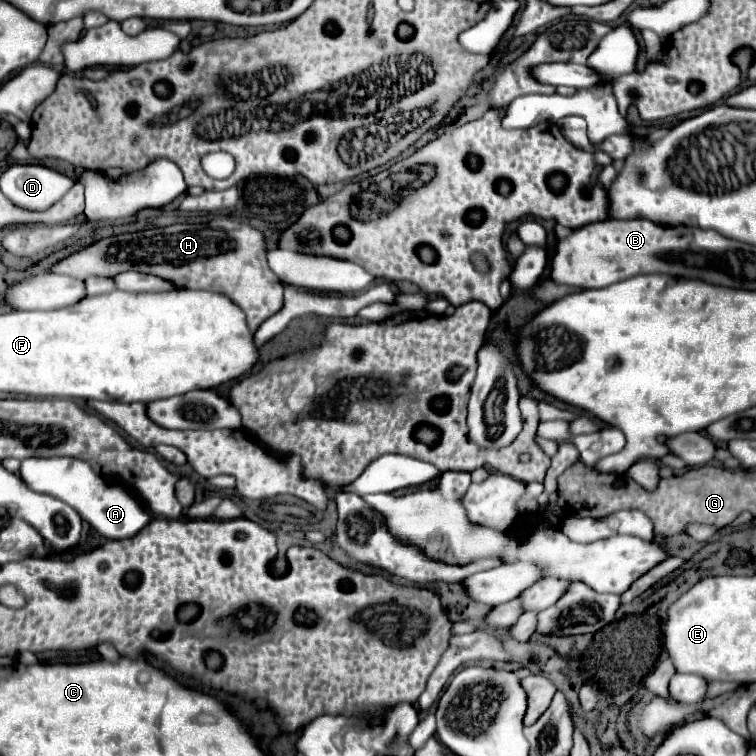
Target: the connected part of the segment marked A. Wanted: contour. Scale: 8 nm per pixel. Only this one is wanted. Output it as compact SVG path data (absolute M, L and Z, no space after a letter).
M26 458L20 468L22 480L40 494L50 494L72 508L78 510L82 520L92 524L102 536L112 540L122 540L138 534L150 520L150 512L142 502L138 502L126 488L118 484L106 484L92 466L78 458Z

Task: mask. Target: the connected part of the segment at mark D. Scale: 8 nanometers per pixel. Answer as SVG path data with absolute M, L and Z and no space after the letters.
M14 164L4 172L4 196L26 210L48 210L74 182L40 164Z

